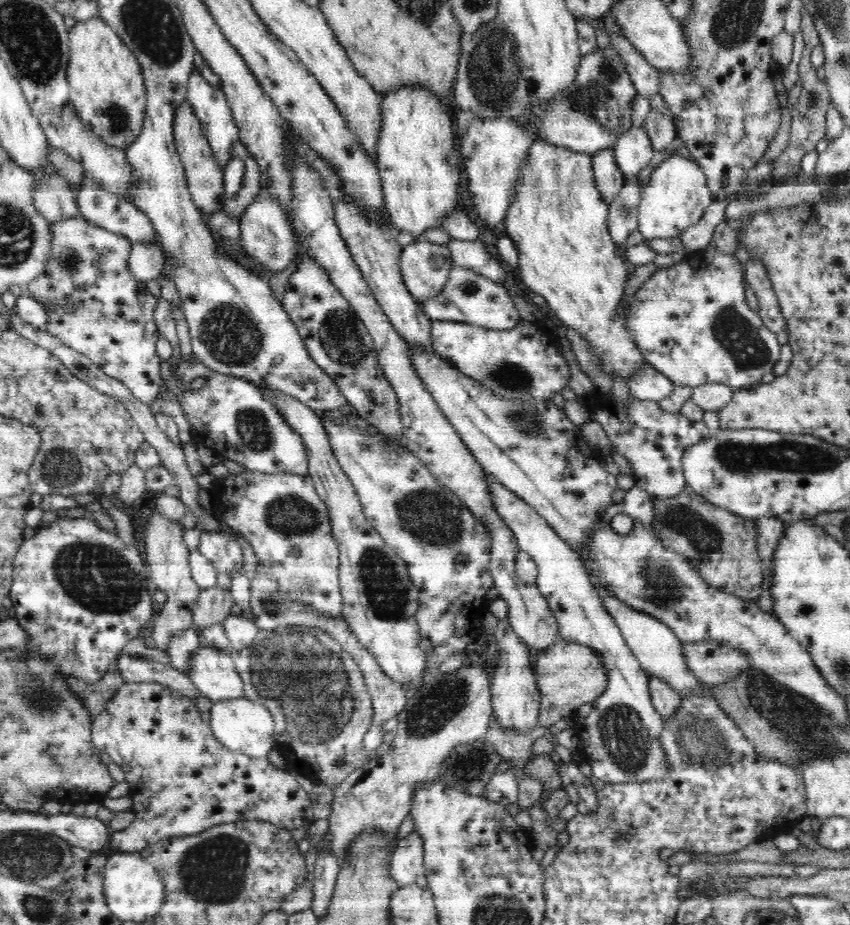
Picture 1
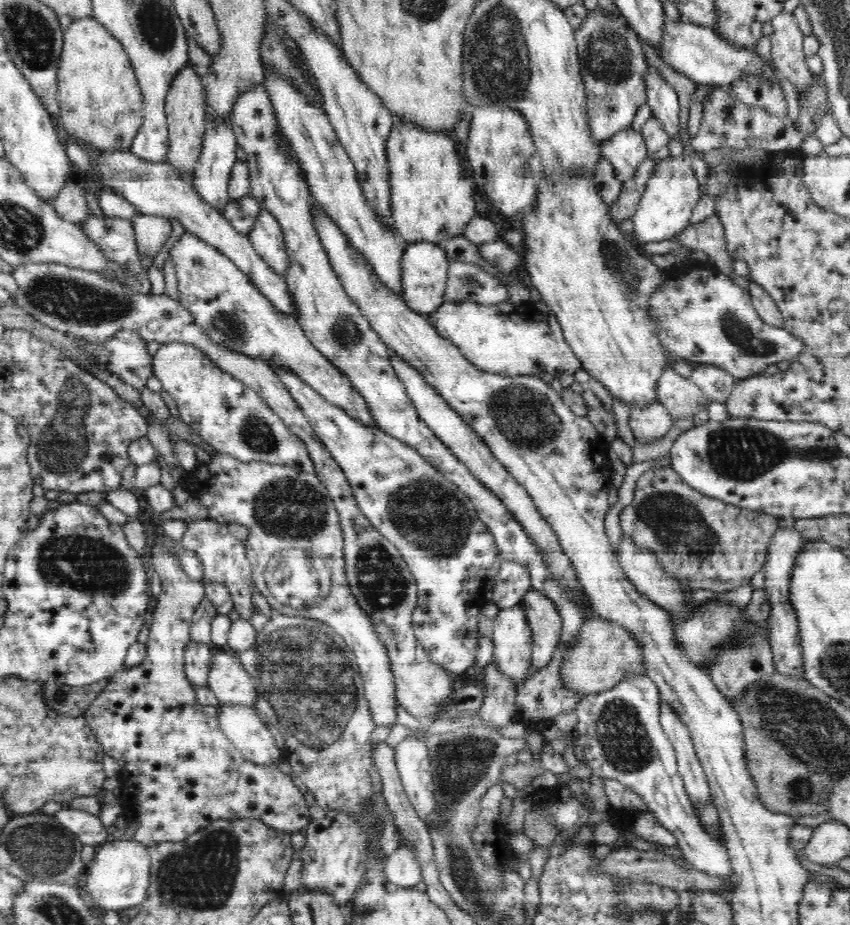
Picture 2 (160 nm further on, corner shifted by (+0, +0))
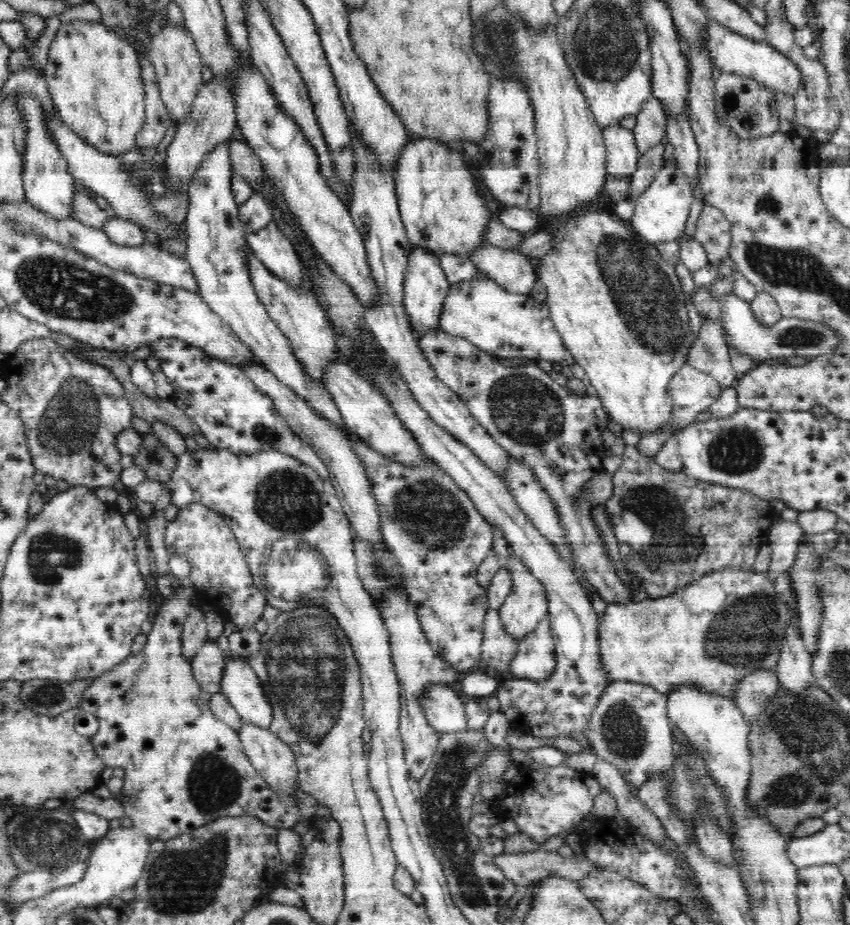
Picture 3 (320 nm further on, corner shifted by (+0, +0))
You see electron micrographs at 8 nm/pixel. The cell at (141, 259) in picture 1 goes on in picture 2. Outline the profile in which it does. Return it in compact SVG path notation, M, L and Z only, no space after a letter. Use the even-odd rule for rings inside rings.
M140 213L133 225L140 255L152 258L164 247L172 233L170 219L156 215Z

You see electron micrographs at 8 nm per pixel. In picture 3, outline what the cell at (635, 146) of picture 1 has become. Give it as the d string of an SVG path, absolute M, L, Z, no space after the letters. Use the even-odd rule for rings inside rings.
M616 125L603 132L607 159L607 175L631 177L636 171L640 154L635 134Z

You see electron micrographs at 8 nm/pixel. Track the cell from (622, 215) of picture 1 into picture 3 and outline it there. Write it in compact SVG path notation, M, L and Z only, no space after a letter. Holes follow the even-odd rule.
M665 142L651 146L640 155L636 171L631 175L628 198L635 200L652 184L654 176L666 165L664 149Z

